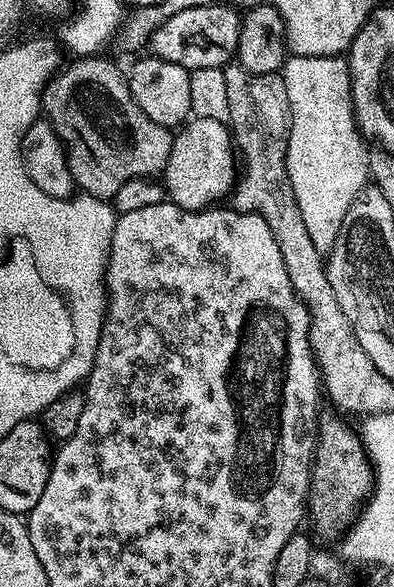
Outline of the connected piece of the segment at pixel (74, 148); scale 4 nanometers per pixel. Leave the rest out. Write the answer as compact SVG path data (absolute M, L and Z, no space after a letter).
M95 55L71 60L71 65L67 64L48 86L49 92L54 92L49 124L68 147L66 161L70 164L75 186L94 199L116 196L129 183L130 177L157 178L168 163L175 136L140 111L130 94L127 74L104 58Z

